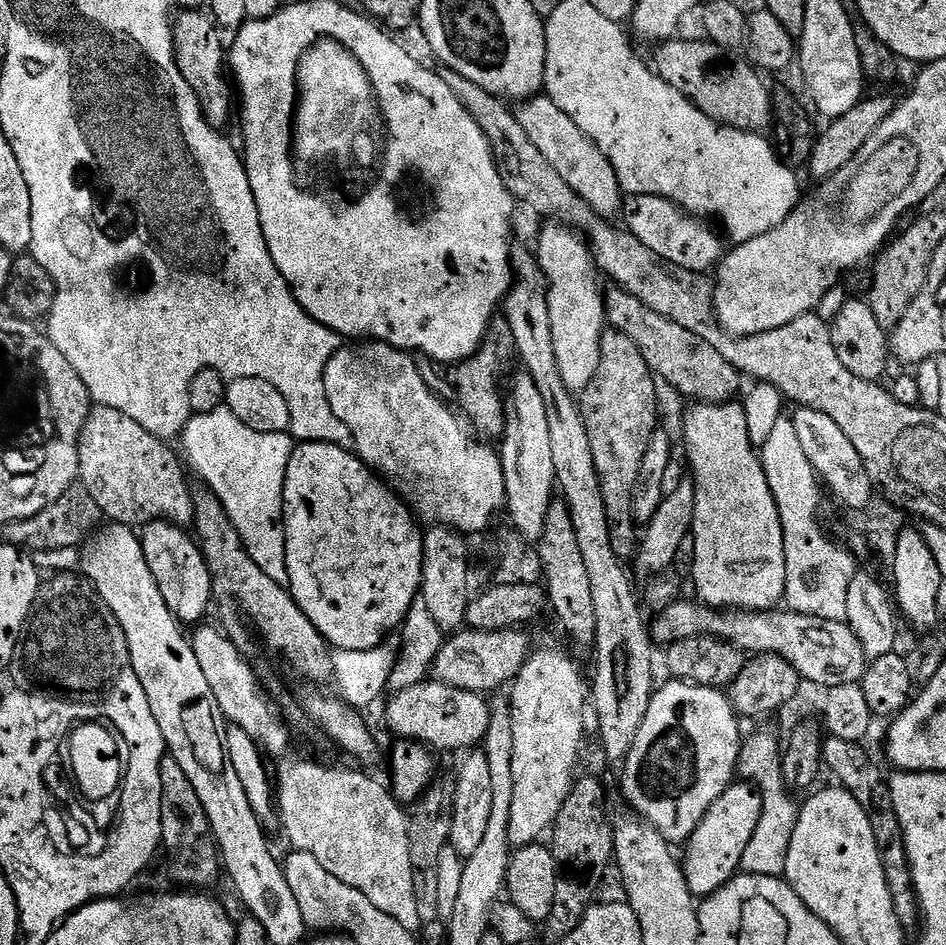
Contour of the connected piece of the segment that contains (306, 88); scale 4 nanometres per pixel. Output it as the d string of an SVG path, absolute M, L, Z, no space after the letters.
M325 40L315 44L300 59L296 68L296 87L298 95L303 99L303 107L296 109L294 117L294 152L299 161L302 159L311 165L315 159L324 159L324 156L344 155L344 151L351 146L353 136L362 130L363 123L374 119L369 111L373 103L369 101L370 93L364 74L360 72L356 61L348 59L337 40Z

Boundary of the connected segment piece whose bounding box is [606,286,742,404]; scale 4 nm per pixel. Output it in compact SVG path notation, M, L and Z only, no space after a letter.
M612 286L609 289L606 292L607 323L638 346L642 358L646 358L646 366L650 366L657 381L664 383L665 380L674 391L689 396L689 401L702 404L726 404L741 395L742 373L734 370L734 366L730 366L730 362L726 362L726 358L722 358L722 354L718 354L706 338L698 338L698 334L690 334L690 330L678 326L678 322L662 318L658 310L650 310L650 306L634 298L634 294L624 288Z

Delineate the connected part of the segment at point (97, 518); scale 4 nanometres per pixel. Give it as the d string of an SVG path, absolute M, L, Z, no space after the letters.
M73 486L58 498L46 510L34 514L25 520L18 520L14 524L3 525L3 543L13 544L15 548L27 550L29 553L36 552L60 552L63 548L79 549L84 541L97 531L102 524L102 513L98 502L90 498L90 494L83 486Z

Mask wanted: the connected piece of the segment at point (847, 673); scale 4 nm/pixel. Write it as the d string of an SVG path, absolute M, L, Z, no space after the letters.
M677 599L659 613L656 621L651 621L652 639L657 645L667 646L691 636L717 636L719 640L730 642L741 648L745 654L774 654L786 658L790 666L800 675L801 680L818 682L821 690L834 686L859 684L868 669L869 660L862 650L862 642L843 620L814 618L810 614L798 614L791 610L769 610L767 612L746 612L743 610L725 614L710 608L695 599Z

